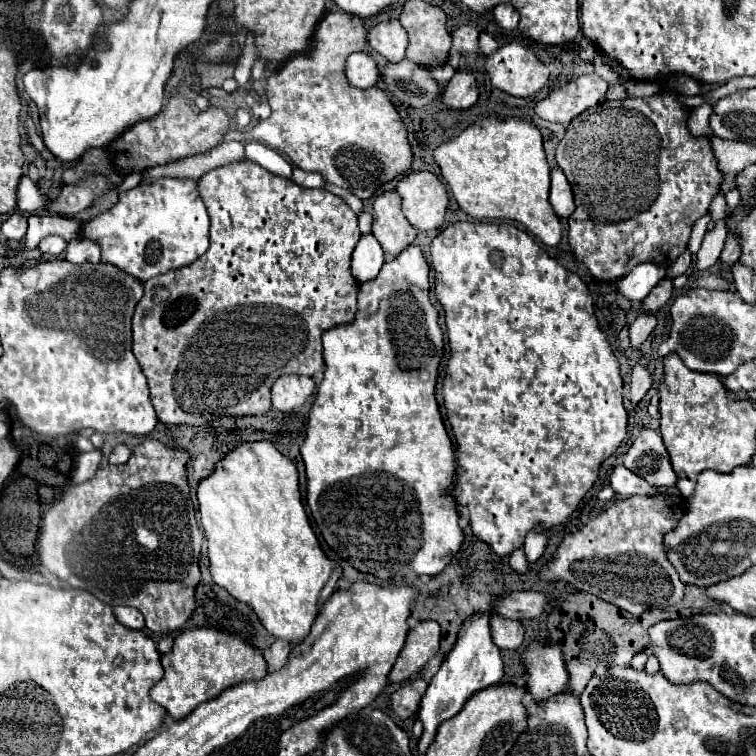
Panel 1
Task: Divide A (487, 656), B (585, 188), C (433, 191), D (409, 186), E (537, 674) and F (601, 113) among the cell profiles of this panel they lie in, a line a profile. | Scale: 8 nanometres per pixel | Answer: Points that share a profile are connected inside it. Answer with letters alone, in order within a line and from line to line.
A
B F
C D
E

